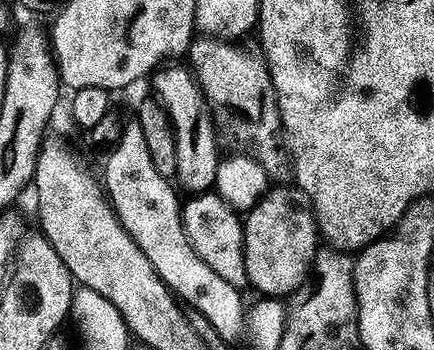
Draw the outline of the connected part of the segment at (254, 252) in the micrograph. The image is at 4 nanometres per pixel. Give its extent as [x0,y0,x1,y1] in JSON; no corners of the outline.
[243,184,319,296]

